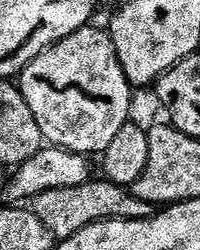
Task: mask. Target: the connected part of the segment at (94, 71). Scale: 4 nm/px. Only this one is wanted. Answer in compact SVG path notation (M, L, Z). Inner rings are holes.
M94 24L87 25L51 45L44 53L37 55L33 63L26 65L17 78L18 89L41 127L44 142L84 155L101 155L109 143L113 143L117 131L129 124L133 92L133 86L127 81L125 71L117 59L117 47L113 47L110 32L106 28L95 28Z

